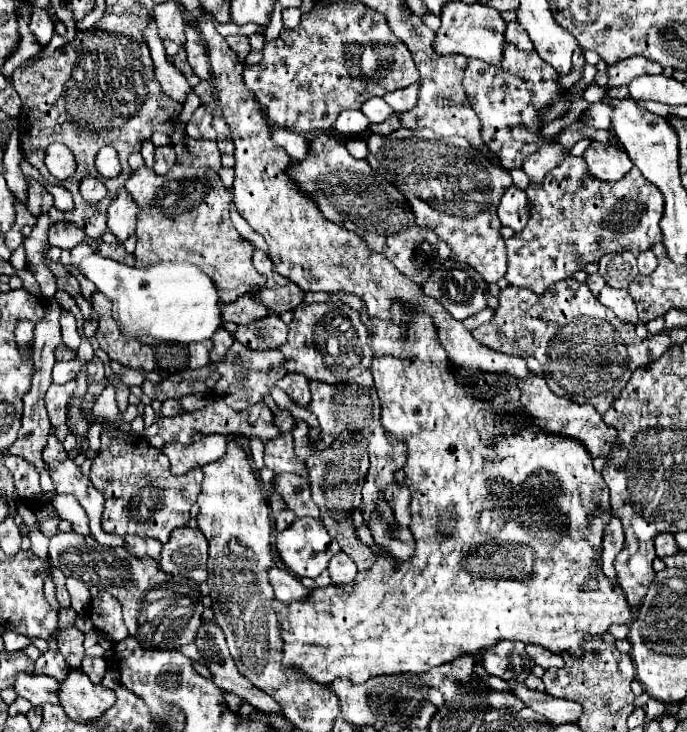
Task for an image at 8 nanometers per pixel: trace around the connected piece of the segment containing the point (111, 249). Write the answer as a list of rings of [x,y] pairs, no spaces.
[[[101,243],[99,249],[97,249],[97,253],[103,255],[103,257],[113,259],[117,263],[125,263],[125,265],[133,265],[135,263],[135,257],[131,253],[127,253],[123,249],[123,245],[107,245],[107,243]]]

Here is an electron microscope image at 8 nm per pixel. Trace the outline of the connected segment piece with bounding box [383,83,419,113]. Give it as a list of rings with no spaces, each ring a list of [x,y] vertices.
[[[413,83],[411,87],[403,89],[403,91],[393,91],[393,93],[387,93],[383,99],[397,111],[397,113],[403,113],[403,111],[409,111],[417,105],[417,93],[419,93],[419,83]]]

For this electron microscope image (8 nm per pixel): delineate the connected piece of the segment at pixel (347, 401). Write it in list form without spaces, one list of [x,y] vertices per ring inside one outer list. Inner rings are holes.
[[[363,371],[359,377],[339,383],[339,385],[329,385],[329,383],[311,383],[311,403],[307,409],[317,417],[319,421],[319,439],[311,443],[311,451],[319,453],[331,447],[331,443],[343,433],[361,433],[361,437],[367,441],[367,451],[369,451],[369,471],[365,477],[365,491],[363,501],[365,505],[377,503],[377,493],[385,489],[385,485],[393,483],[395,477],[393,473],[405,465],[405,443],[403,441],[393,441],[387,437],[383,425],[381,425],[381,403],[377,397],[377,391],[373,387],[373,377],[371,371]]]

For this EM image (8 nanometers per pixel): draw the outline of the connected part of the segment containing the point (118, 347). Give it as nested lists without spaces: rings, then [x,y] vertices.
[[[93,293],[91,303],[99,317],[99,329],[97,329],[95,337],[99,341],[99,347],[109,355],[109,359],[119,361],[121,365],[135,369],[135,371],[147,371],[147,373],[153,371],[155,357],[153,357],[151,347],[141,341],[127,339],[119,331],[115,319],[111,315],[111,301],[101,293]]]

